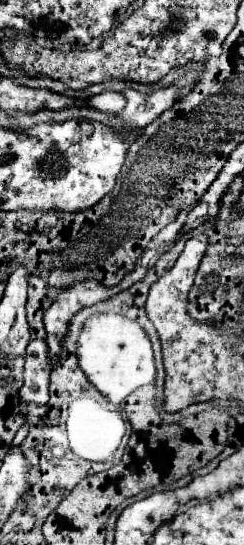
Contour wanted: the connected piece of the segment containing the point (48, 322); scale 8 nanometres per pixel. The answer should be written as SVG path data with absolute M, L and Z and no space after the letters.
M139 260L139 264L135 266L135 270L133 270L131 274L127 274L119 286L109 288L109 286L103 286L101 282L95 282L95 278L85 278L85 280L79 280L79 282L75 282L75 284L71 284L71 286L59 290L55 302L53 302L53 304L45 310L45 314L43 314L43 324L45 324L45 330L47 330L47 338L45 338L45 340L47 340L47 350L49 350L51 364L55 366L57 356L59 356L59 348L61 348L61 340L63 340L63 336L65 336L65 332L67 332L67 324L69 324L71 316L73 316L79 308L83 308L83 306L91 306L91 304L97 304L97 302L101 302L101 300L107 300L107 298L115 296L115 294L121 292L121 290L127 290L131 284L139 282L139 280L145 276L147 270L149 270L149 266L147 266L145 262Z

